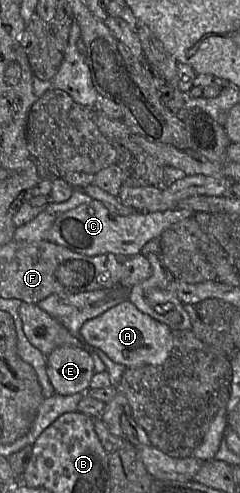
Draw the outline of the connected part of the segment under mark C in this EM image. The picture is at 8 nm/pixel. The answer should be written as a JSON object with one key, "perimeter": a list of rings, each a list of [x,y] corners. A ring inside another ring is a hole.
{"perimeter":[[[92,200],[60,215],[47,234],[47,241],[66,247],[85,256],[98,256],[102,254],[114,254],[119,258],[129,258],[140,254],[144,246],[154,239],[160,239],[161,234],[171,225],[195,216],[196,212],[187,209],[166,210],[158,212],[138,212],[127,216],[111,213],[106,206]]]}

